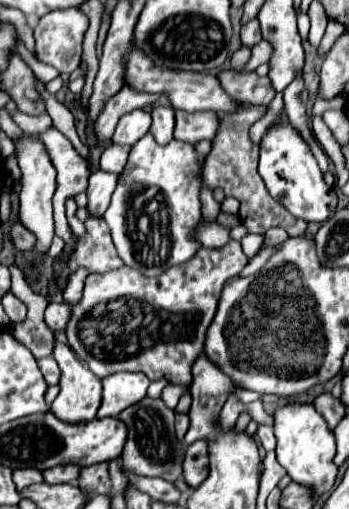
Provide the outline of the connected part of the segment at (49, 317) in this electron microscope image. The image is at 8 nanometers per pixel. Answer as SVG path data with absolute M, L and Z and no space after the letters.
M49 302L49 304L47 304L45 322L47 322L55 332L65 330L65 326L67 326L67 316L71 316L71 306L69 306L69 304L65 304L65 302L61 302L61 304Z

